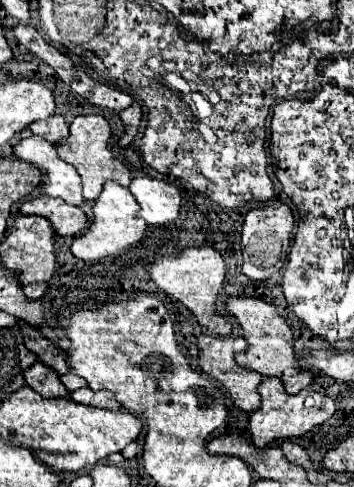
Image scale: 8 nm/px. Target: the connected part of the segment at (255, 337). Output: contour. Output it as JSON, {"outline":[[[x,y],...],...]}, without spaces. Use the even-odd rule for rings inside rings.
{"outline":[[[230,298],[226,302],[226,310],[230,316],[234,316],[238,320],[238,324],[242,326],[242,336],[248,340],[248,348],[242,354],[236,354],[236,364],[248,370],[256,370],[262,376],[276,376],[282,380],[284,390],[288,394],[296,394],[304,388],[308,388],[312,384],[312,372],[308,370],[300,370],[298,362],[294,358],[294,350],[292,350],[292,330],[286,324],[286,320],[282,316],[278,316],[274,312],[274,306],[260,300],[260,298]]]}

